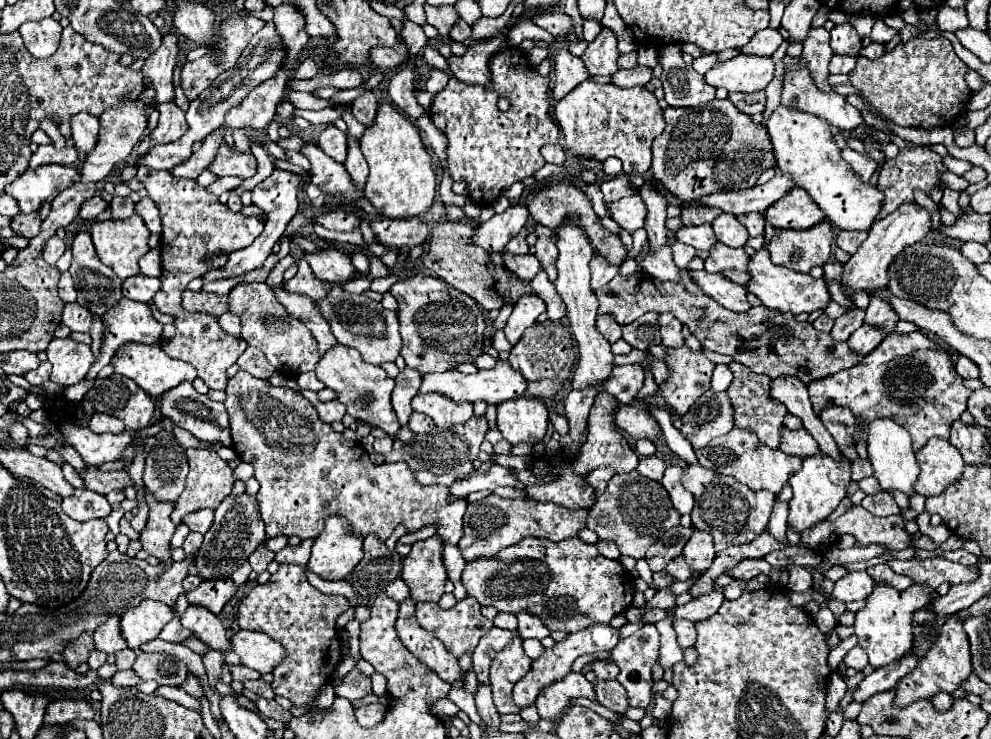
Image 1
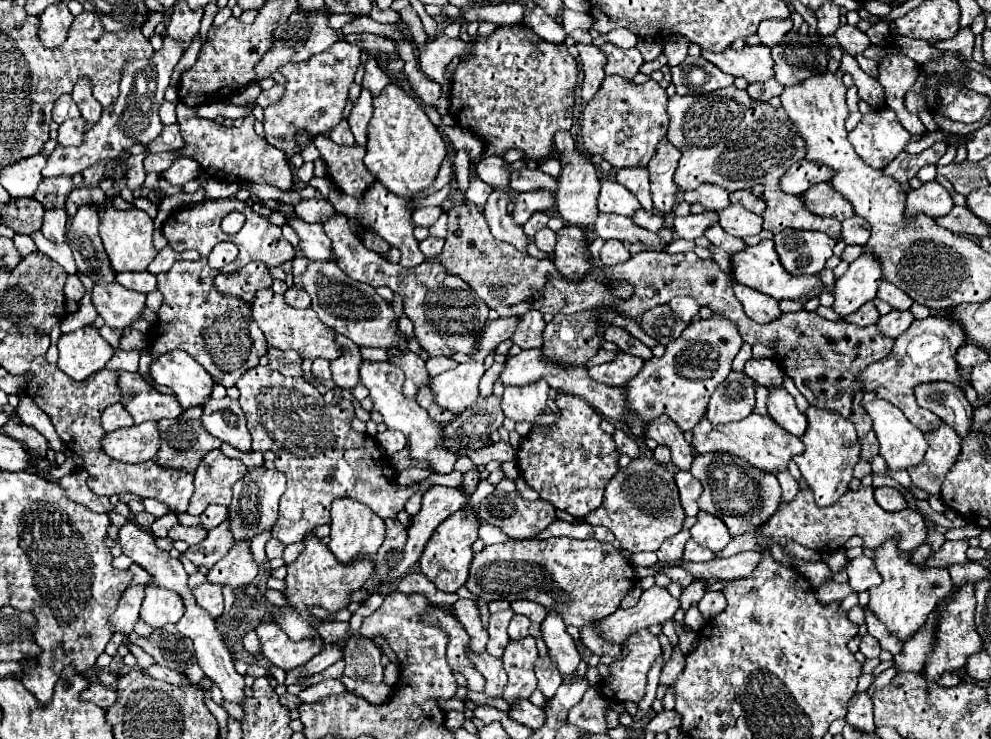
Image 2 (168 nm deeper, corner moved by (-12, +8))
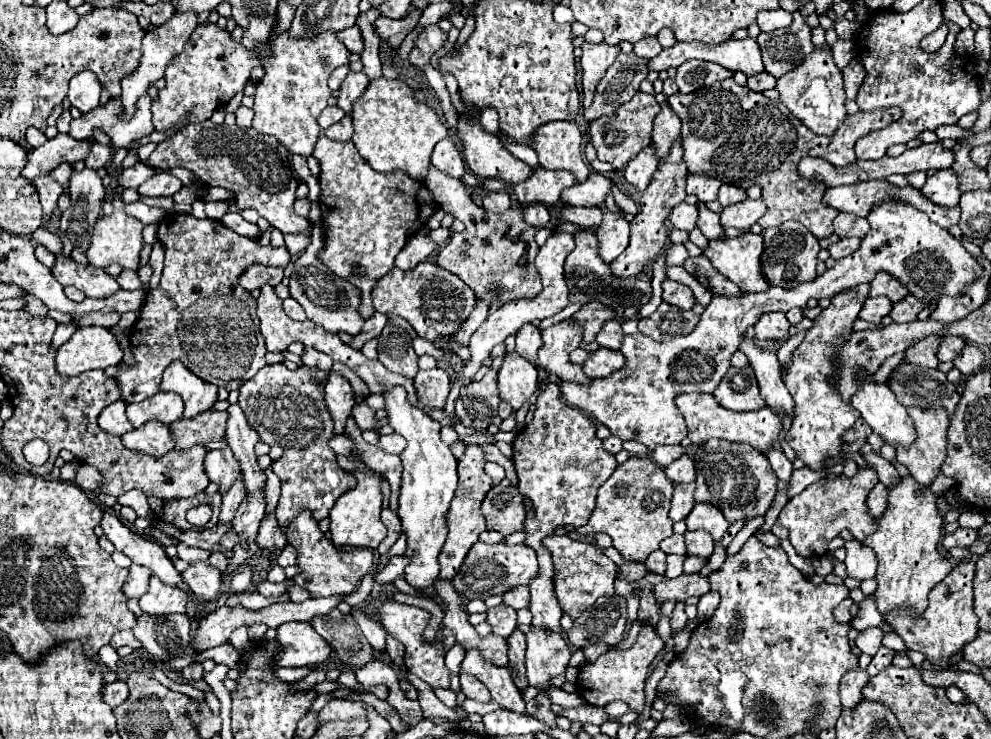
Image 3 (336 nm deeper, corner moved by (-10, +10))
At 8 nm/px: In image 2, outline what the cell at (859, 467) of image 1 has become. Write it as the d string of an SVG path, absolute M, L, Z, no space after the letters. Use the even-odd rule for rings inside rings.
M870 430L870 432L866 434L866 438L860 440L860 458L870 462L876 454L878 454L878 440L876 440L874 430Z

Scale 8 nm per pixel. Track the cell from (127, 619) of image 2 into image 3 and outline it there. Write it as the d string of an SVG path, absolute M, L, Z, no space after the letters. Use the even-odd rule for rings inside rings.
M132 564L130 566L130 574L122 586L122 592L126 596L126 600L132 600L132 598L140 598L146 588L148 588L148 580L150 580L150 570L148 568L140 568L138 564Z

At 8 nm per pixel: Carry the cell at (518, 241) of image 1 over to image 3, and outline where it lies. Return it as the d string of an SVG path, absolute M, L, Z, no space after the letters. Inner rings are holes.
M530 204L524 208L524 222L526 224L540 228L540 226L546 226L548 220L550 220L550 214L544 204Z

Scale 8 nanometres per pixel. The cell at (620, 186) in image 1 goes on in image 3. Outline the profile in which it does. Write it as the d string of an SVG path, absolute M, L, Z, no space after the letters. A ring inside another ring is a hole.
M648 146L640 152L640 156L630 160L630 164L624 170L624 180L628 184L632 184L636 190L644 192L652 180L652 174L656 172L656 168L658 168L658 160L654 160L654 156L650 156L650 146Z

